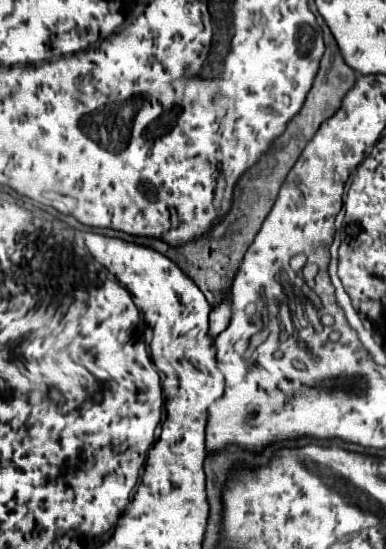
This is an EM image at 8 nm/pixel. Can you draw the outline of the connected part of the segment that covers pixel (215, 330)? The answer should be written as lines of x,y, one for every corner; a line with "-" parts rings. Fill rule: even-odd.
226,297
226,301
222,305
218,305
218,309
214,307
210,311
210,331
208,331
210,337
216,337
218,333
222,333
226,329
228,321
230,321
230,301

